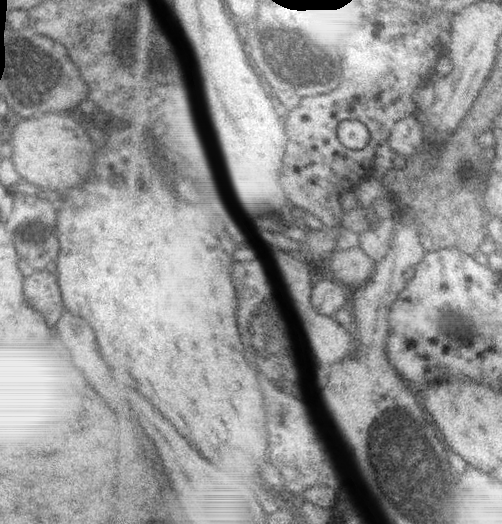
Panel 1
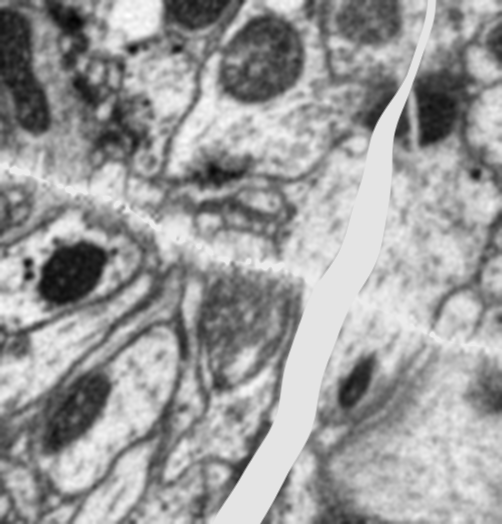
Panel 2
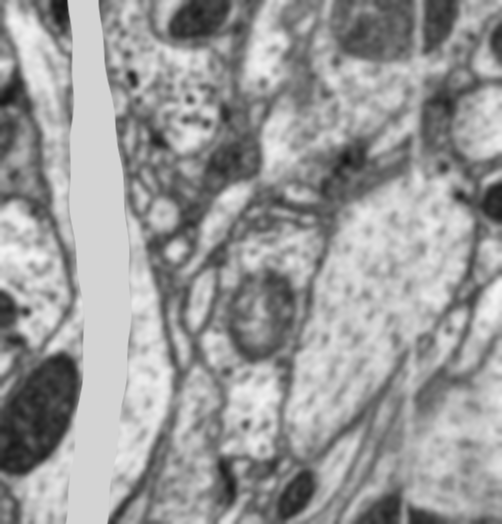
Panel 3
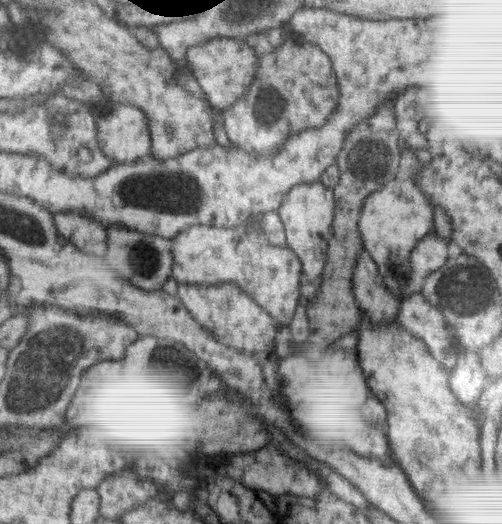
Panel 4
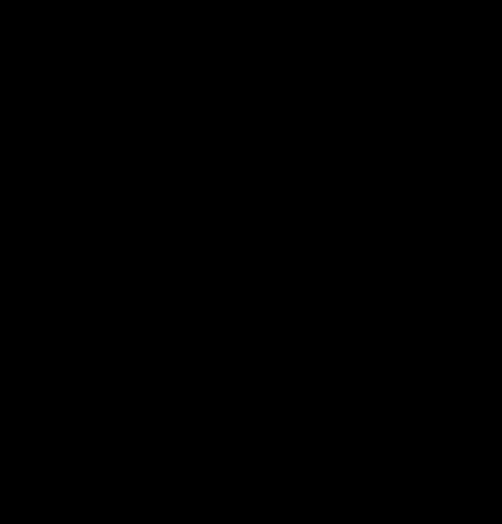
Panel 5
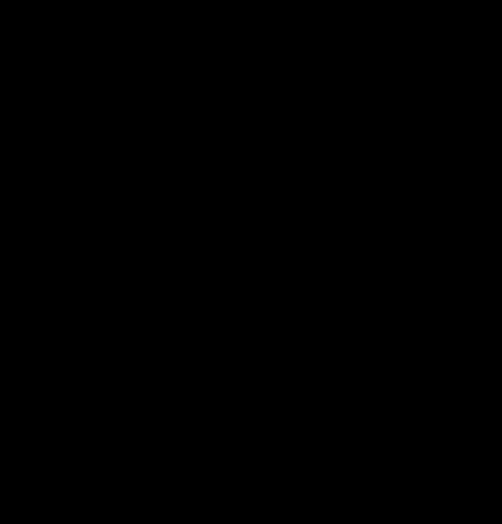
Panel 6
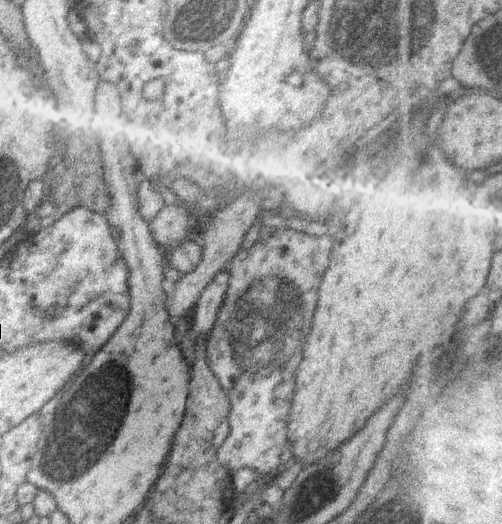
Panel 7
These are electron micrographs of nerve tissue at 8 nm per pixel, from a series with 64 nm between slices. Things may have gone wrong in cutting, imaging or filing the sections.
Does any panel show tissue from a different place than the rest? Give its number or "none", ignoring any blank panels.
4

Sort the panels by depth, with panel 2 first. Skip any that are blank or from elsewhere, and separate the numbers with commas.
2, 1, 7, 3

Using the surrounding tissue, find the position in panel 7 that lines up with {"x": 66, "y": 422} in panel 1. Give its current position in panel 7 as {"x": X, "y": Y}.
{"x": 479, "y": 402}

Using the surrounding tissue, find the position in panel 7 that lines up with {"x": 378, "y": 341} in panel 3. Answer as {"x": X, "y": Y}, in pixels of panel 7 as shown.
{"x": 389, "y": 352}

